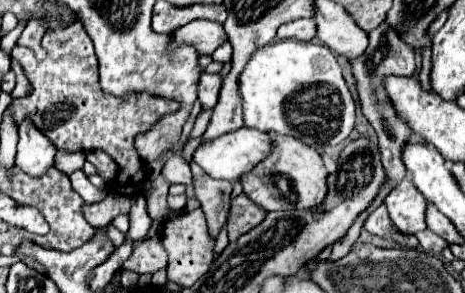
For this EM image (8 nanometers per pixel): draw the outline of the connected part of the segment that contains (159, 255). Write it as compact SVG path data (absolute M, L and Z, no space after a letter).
M159 236L149 238L138 244L134 253L126 263L122 263L124 269L130 269L134 273L154 273L162 267L166 267L168 257L162 247L163 243Z

